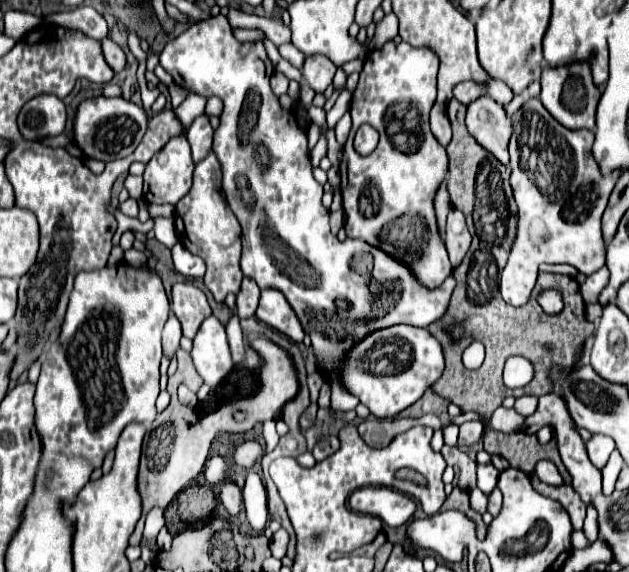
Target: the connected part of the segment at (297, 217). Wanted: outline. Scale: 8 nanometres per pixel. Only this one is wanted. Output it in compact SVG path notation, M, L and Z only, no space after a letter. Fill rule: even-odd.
M209 17L205 21L193 23L185 33L165 45L165 49L161 51L161 67L171 75L175 83L193 89L199 95L217 95L223 101L225 107L221 125L215 131L213 151L217 153L217 159L223 167L223 193L243 229L243 275L255 279L261 289L275 287L283 291L293 311L297 313L305 333L311 335L315 357L321 361L321 367L329 371L327 383L331 385L331 409L353 411L359 405L359 399L343 391L333 381L333 373L337 371L349 347L371 331L397 323L429 327L431 323L441 321L447 315L455 281L447 279L441 287L427 289L419 285L409 265L391 257L389 253L383 253L383 249L371 247L367 241L361 239L339 241L335 235L331 235L329 211L321 203L323 187L315 181L309 163L307 131L297 125L297 119L291 113L285 113L281 109L279 99L271 93L269 77L273 73L273 67L267 59L263 43L239 43L231 35L227 17ZM373 279L377 279L379 283L395 281L395 291L391 289L393 297L385 297L387 303L395 303L393 307L385 307L383 303L379 303L379 295L371 289Z

